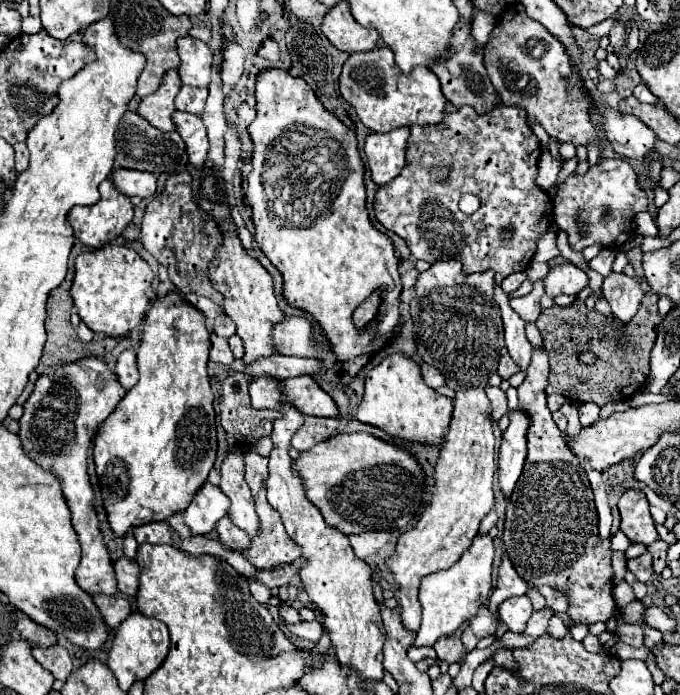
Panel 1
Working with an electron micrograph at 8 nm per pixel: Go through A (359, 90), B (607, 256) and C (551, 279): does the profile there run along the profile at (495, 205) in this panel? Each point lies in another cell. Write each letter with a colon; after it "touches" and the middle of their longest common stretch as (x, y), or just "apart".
A: touches (431, 123)
B: apart
C: apart

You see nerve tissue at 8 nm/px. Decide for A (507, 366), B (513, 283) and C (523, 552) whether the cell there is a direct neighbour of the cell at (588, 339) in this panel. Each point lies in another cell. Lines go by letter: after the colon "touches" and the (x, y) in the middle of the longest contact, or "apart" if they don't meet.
A: apart
B: apart
C: touches (549, 367)

